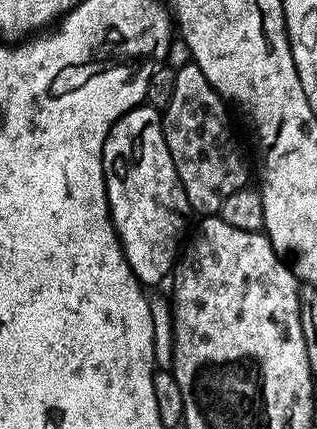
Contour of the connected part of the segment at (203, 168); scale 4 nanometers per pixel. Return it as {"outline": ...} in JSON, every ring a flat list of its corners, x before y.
{"outline":[[193,62,176,71,176,87,172,89,172,98,162,112,162,129,164,142,168,142,168,154,172,154,172,162,176,162,176,174,180,178,180,186,184,186,184,194,188,198,191,209,198,214,217,214,220,206,236,190,247,187,250,172,246,169,246,160,238,149,238,140,230,133,230,116,226,113,227,101,212,87,208,78,204,78,204,70]]}

